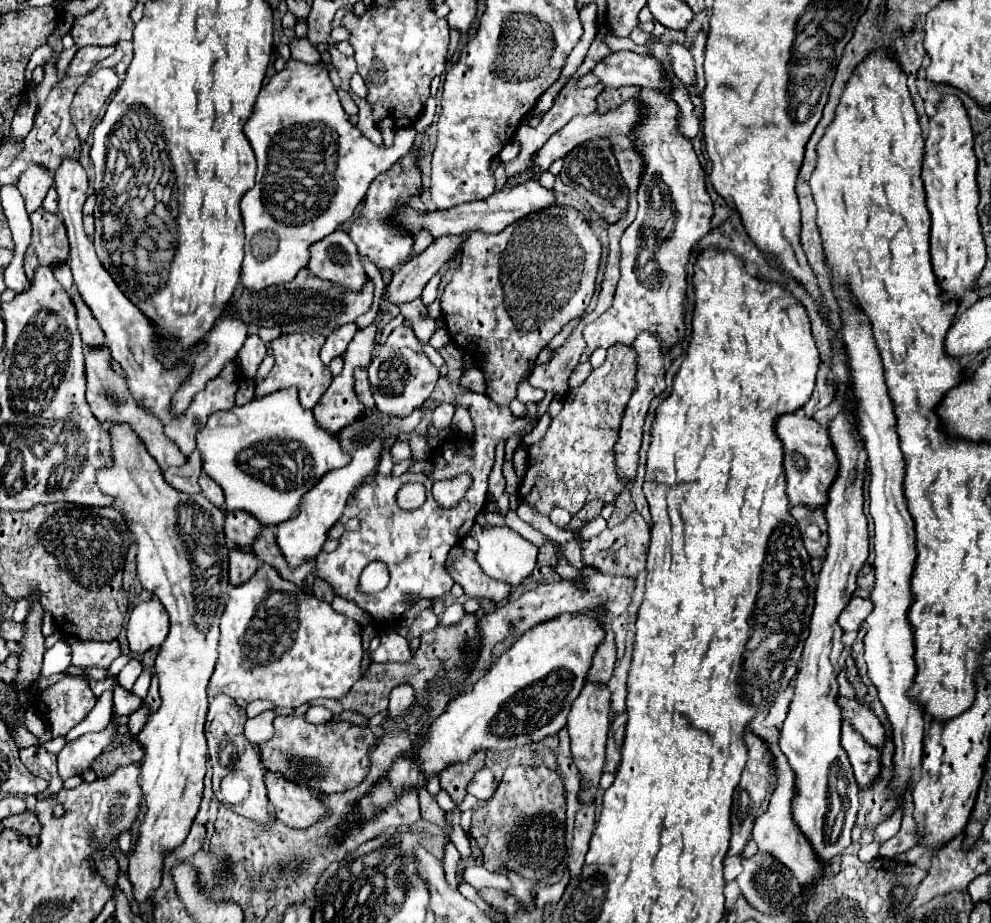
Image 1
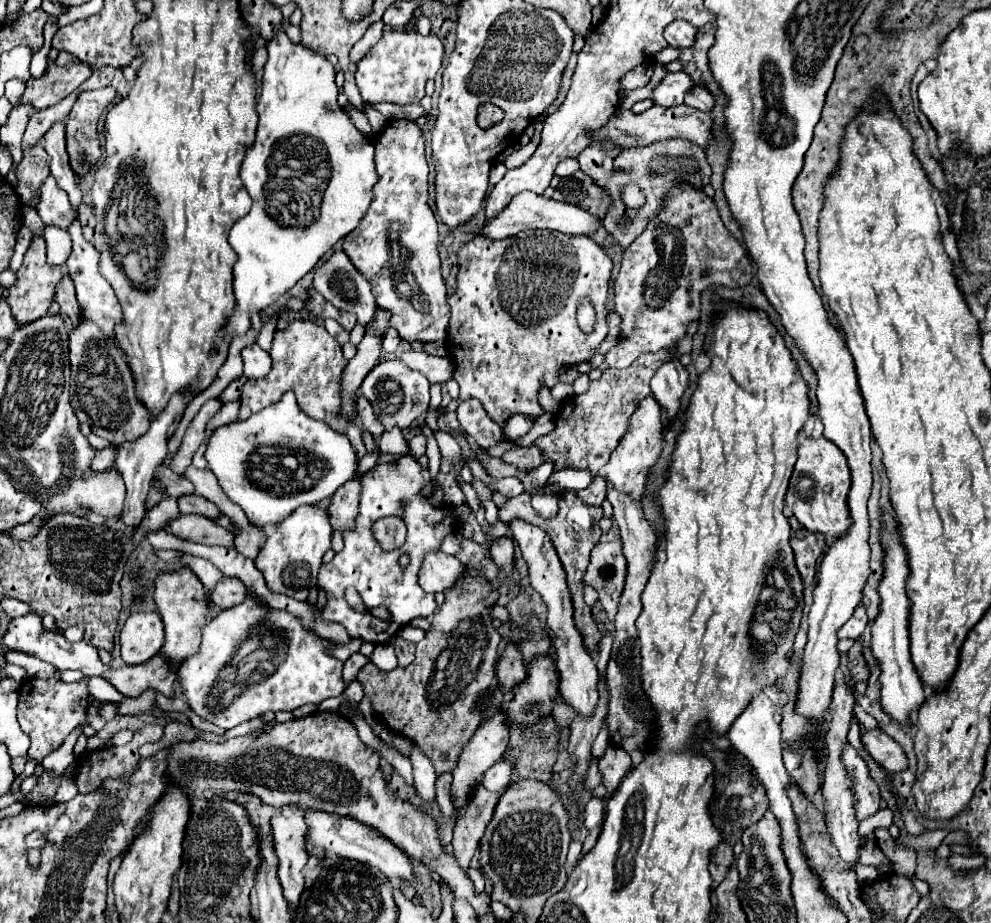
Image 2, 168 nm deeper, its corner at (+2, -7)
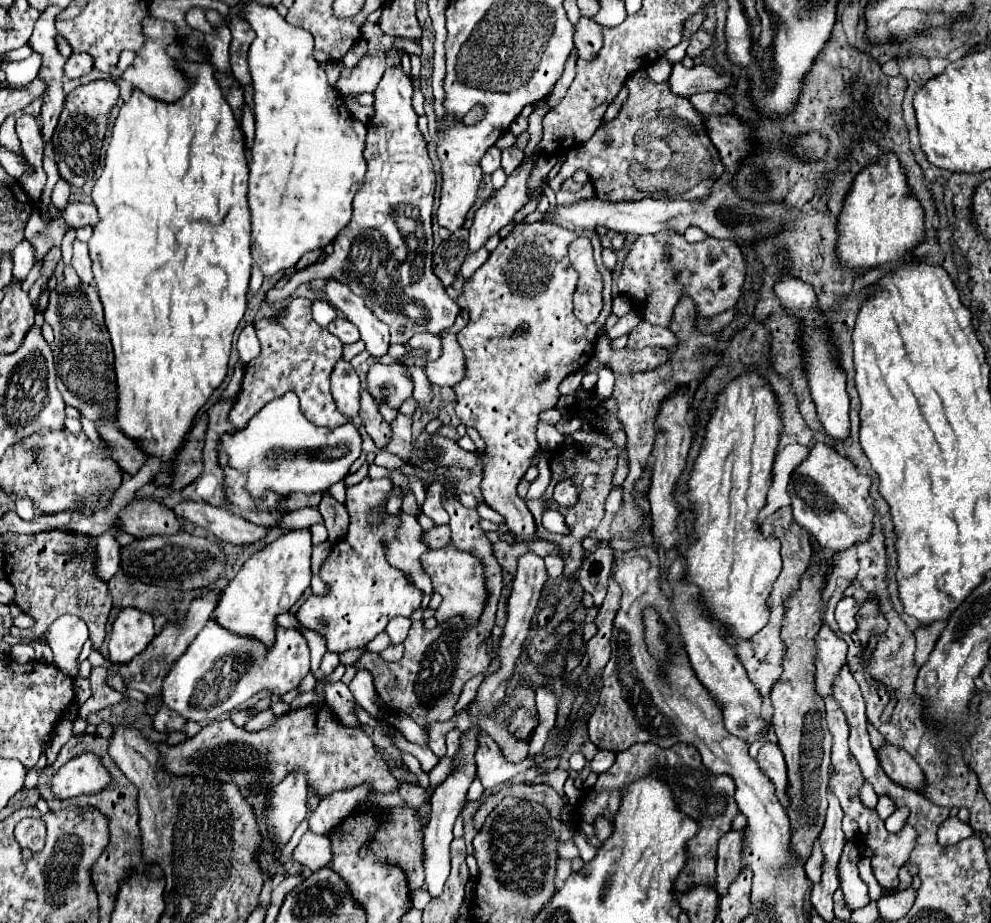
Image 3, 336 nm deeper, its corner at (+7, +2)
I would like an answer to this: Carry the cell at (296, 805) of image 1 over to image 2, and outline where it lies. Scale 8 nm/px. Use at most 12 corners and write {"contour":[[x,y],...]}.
{"contour":[[306,812],[308,836],[328,854],[416,886],[390,840],[348,816]]}

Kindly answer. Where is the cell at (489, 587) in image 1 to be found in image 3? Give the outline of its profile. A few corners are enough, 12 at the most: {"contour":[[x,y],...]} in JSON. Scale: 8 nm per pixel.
{"contour":[[403,515],[387,561],[409,573],[415,587],[429,595],[431,577],[421,555],[429,549],[415,515]]}

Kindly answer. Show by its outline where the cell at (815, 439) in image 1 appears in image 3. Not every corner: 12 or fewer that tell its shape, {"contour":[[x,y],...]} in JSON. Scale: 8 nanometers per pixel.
{"contour":[[815,443],[793,517],[833,553],[869,539],[871,479]]}

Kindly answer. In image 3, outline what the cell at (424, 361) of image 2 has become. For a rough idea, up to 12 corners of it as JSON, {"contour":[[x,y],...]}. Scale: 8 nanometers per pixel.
{"contour":[[455,335],[441,337],[441,357],[423,371],[439,387],[463,379],[463,351]]}

